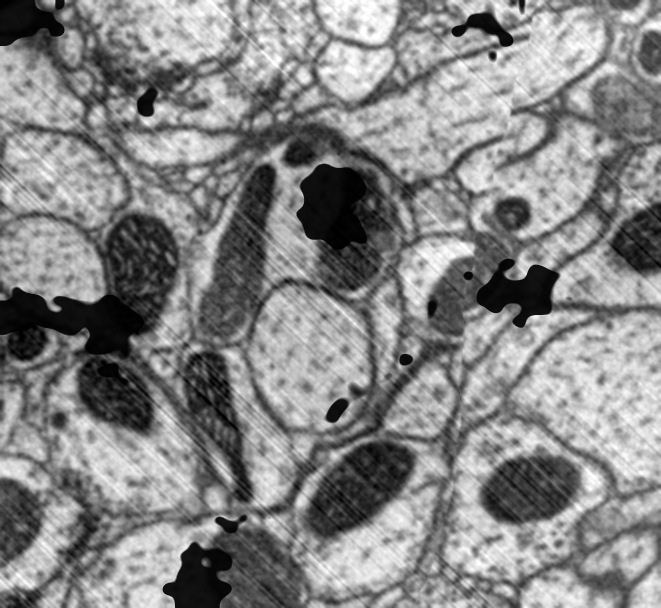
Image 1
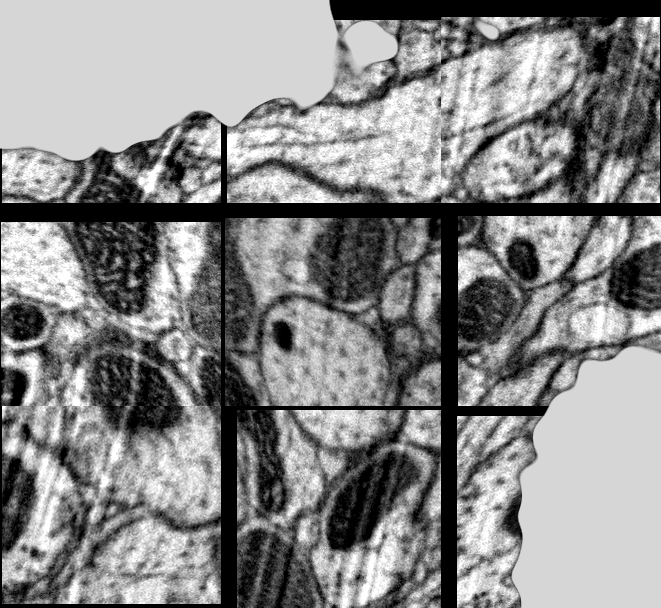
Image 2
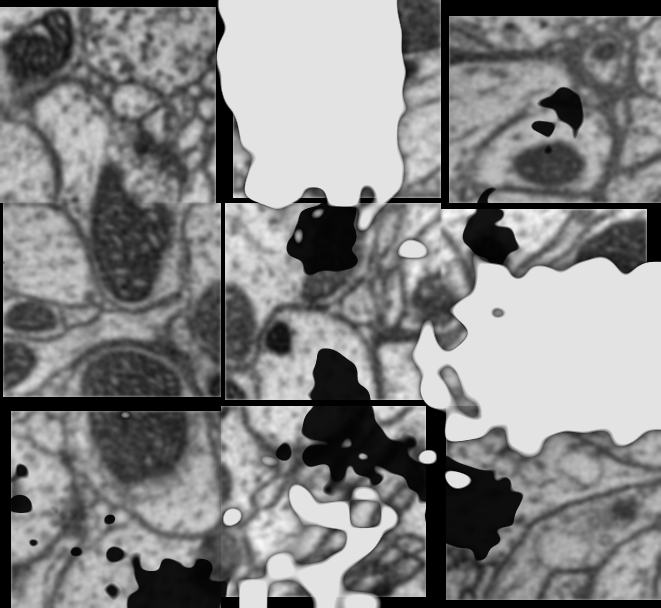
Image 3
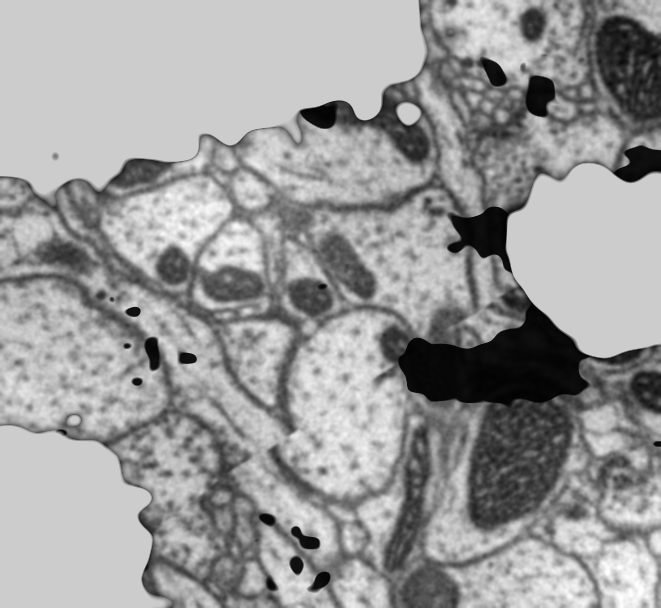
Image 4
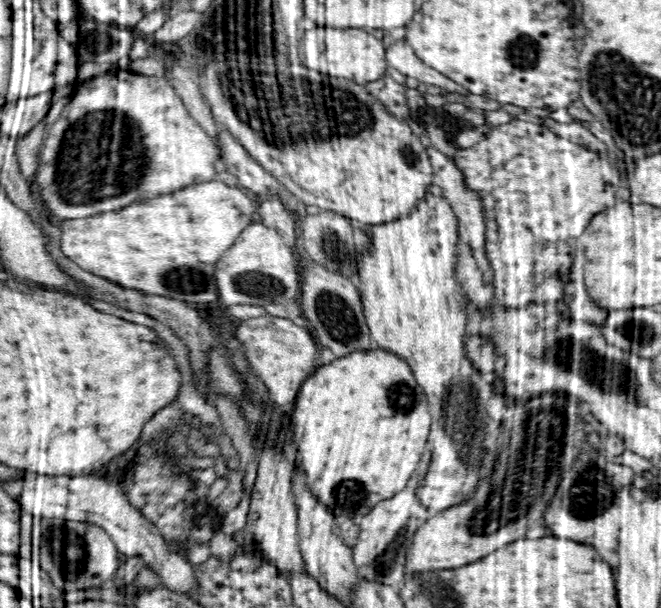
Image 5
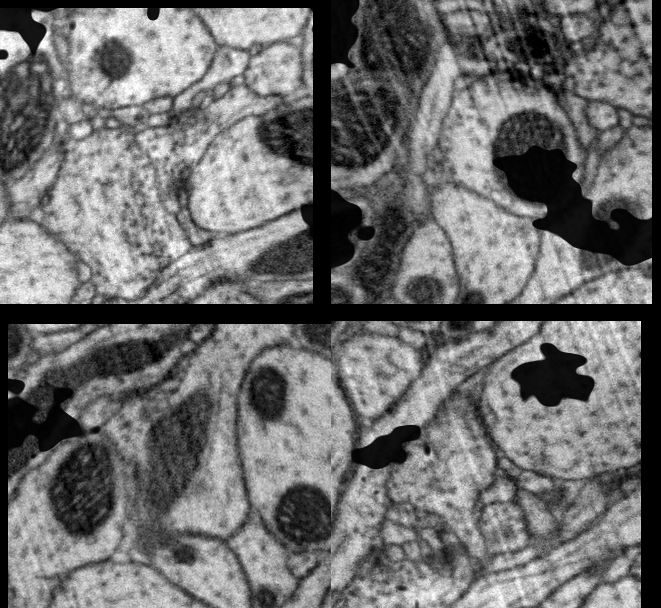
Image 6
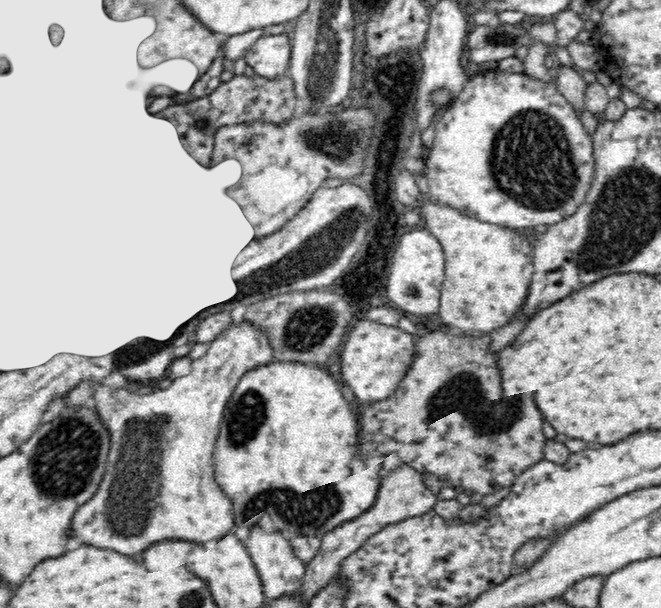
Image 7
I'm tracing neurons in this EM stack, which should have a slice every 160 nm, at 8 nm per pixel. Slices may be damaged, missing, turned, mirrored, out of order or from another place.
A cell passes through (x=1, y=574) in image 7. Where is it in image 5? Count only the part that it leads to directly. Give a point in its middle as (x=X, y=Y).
(x=633, y=531)

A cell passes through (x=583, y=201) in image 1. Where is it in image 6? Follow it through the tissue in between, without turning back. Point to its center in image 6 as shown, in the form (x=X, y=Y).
(x=497, y=255)

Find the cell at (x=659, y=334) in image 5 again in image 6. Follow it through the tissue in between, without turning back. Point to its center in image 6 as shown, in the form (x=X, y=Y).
(x=54, y=343)

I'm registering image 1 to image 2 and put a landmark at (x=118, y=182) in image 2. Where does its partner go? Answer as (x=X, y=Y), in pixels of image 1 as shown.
(x=137, y=200)

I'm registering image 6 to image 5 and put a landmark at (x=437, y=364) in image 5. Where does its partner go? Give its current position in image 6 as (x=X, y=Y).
(x=231, y=335)

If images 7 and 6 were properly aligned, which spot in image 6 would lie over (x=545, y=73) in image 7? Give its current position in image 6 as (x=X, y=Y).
(x=547, y=80)

